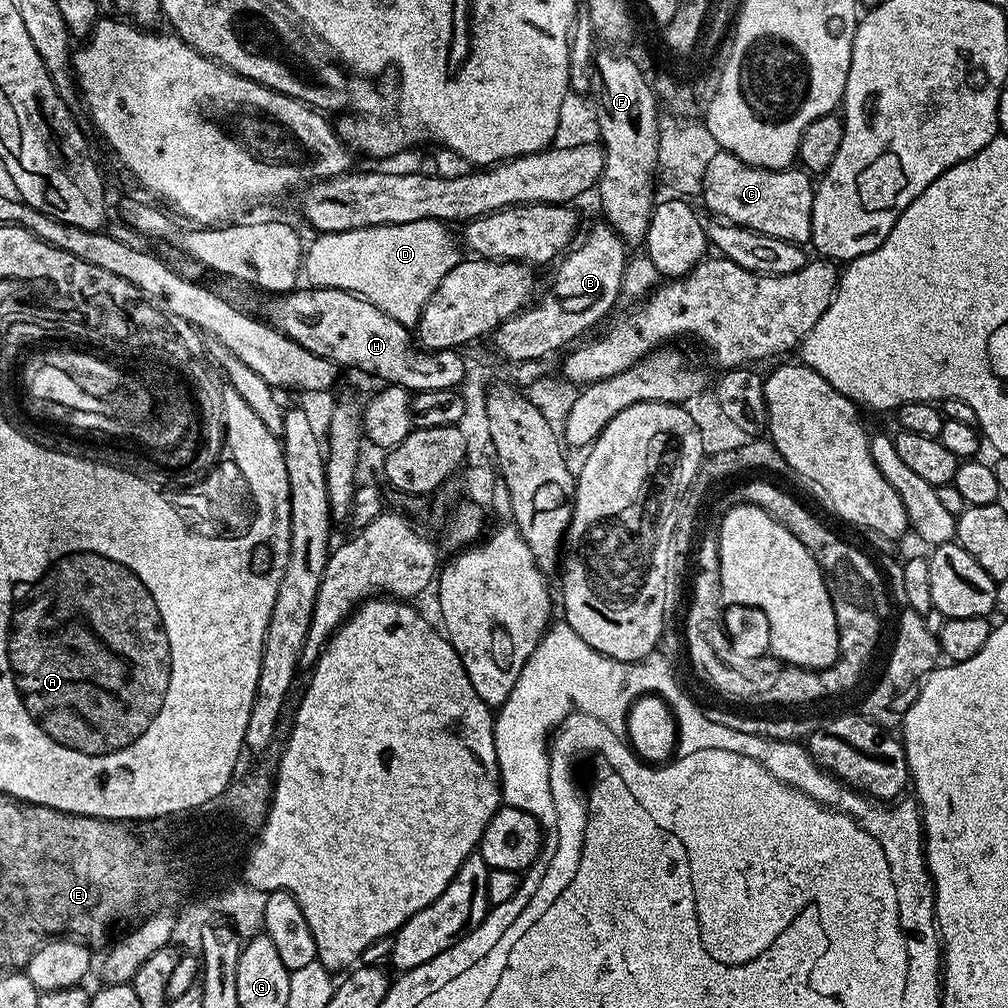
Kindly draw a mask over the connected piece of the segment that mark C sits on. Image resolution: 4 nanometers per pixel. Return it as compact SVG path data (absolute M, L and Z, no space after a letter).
M719 150L706 165L703 194L704 204L713 217L767 236L777 236L791 244L804 246L811 241L814 180L799 167L755 168L733 152Z

